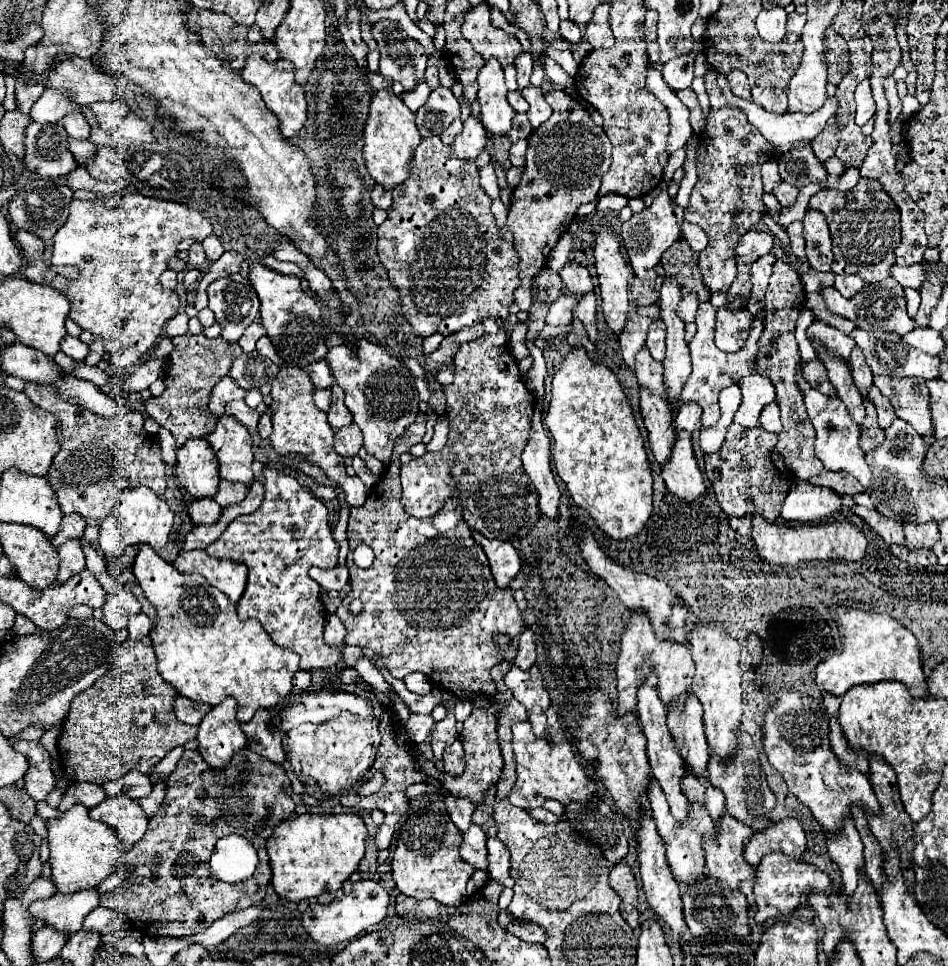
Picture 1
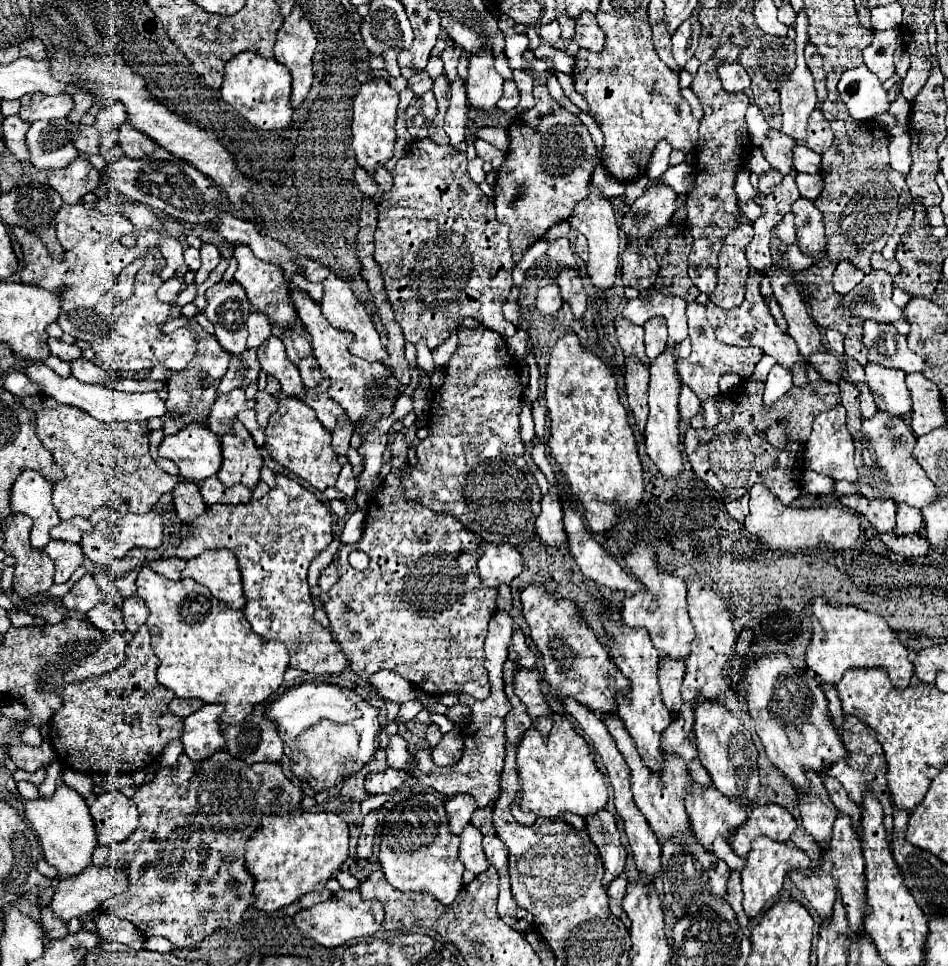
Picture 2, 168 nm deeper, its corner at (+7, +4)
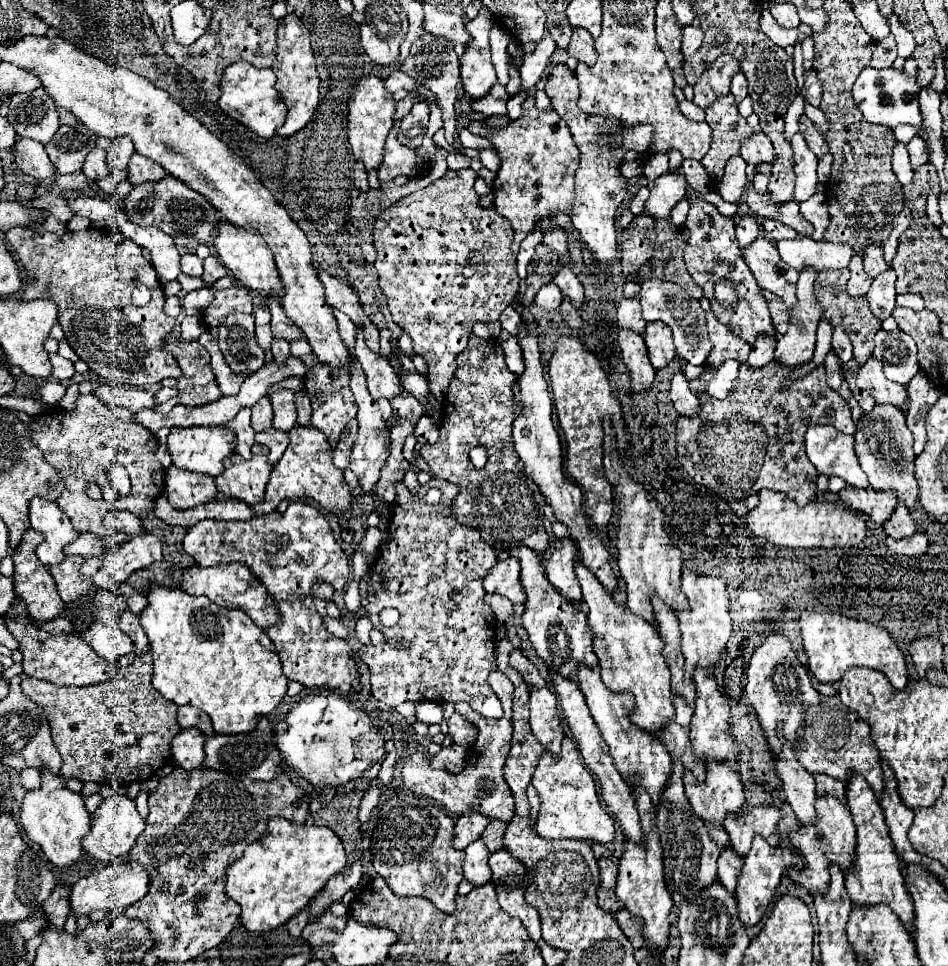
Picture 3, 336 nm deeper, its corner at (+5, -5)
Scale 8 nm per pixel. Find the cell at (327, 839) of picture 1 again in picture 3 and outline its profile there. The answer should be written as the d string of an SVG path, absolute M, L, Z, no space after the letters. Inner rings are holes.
M270 818L266 832L252 844L246 846L242 858L232 862L226 870L226 894L234 898L240 908L240 922L250 932L268 932L286 924L316 896L328 882L330 876L346 868L346 852L340 838L324 826L306 826L288 822L284 818Z

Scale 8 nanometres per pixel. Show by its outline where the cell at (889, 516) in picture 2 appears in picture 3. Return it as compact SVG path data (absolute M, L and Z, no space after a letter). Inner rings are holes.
M844 488L840 500L852 510L870 516L876 524L884 524L896 508L896 492L878 492L874 488Z

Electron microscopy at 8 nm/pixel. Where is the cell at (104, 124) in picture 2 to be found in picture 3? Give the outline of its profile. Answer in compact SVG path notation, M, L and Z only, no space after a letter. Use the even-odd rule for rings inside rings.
M128 136L114 138L112 146L108 150L110 170L126 170L132 154L134 154L134 144L132 144L132 140Z

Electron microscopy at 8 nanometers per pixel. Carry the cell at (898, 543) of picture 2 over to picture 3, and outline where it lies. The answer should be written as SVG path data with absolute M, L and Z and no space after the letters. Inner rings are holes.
M916 532L914 536L902 540L888 538L886 548L890 548L890 552L898 552L898 556L920 556L928 548L928 538L924 532Z

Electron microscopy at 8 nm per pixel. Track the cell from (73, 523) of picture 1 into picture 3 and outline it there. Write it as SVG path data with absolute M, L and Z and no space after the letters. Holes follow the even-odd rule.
M82 532L76 542L72 542L72 544L66 546L66 554L70 554L70 556L82 556L86 560L94 558L94 556L100 556L102 552L104 552L104 548L102 548L100 540L94 534L90 534L90 532Z

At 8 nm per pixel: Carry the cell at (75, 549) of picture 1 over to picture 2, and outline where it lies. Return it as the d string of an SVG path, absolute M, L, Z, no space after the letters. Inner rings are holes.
M50 541L44 547L44 553L54 561L56 575L54 583L66 583L70 575L84 563L84 553L80 545L76 543L64 543L64 541Z

